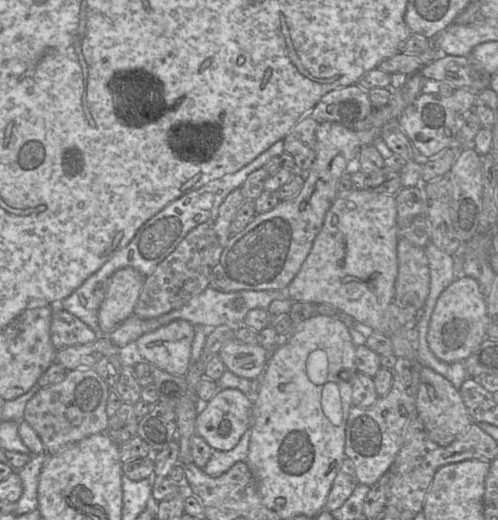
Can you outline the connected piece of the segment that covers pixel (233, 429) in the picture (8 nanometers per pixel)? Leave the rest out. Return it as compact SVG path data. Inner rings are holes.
M235 388L219 389L208 403L200 402L195 429L213 449L229 451L252 425L252 399Z

